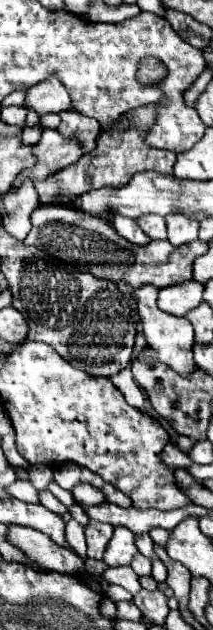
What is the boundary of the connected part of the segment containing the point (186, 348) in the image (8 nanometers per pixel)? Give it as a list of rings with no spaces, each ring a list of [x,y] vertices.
[[[136,287],[132,291],[134,295],[134,309],[138,315],[138,323],[142,329],[142,335],[146,337],[146,343],[156,349],[158,359],[162,363],[166,363],[168,367],[172,367],[178,373],[188,375],[196,365],[192,361],[192,345],[194,345],[194,331],[192,331],[192,323],[186,317],[176,317],[176,315],[166,315],[164,311],[160,311],[156,307],[156,297],[158,297],[158,289],[156,287]]]

